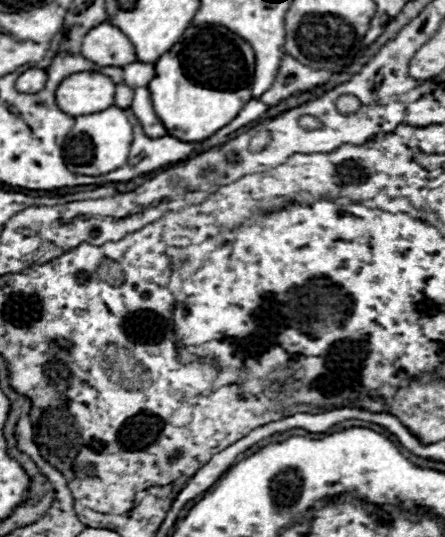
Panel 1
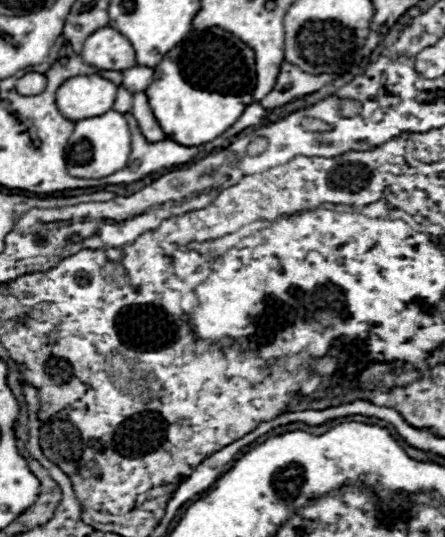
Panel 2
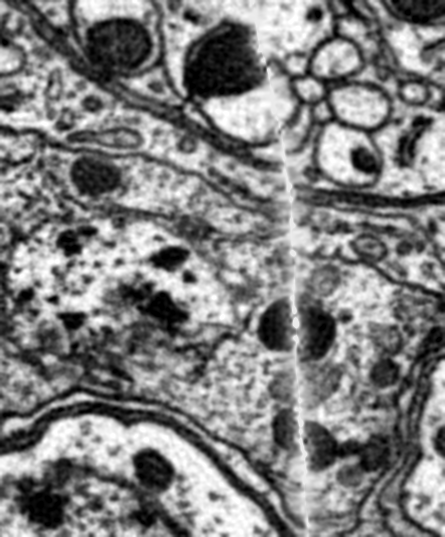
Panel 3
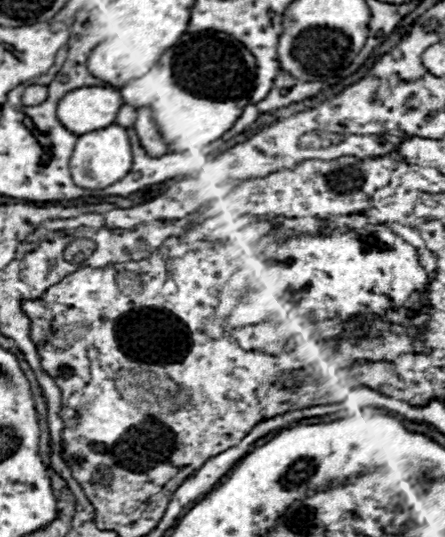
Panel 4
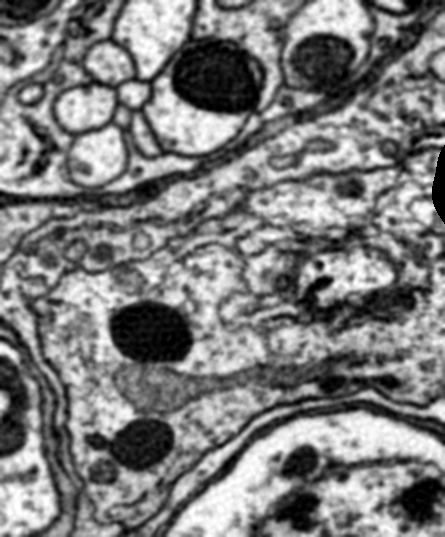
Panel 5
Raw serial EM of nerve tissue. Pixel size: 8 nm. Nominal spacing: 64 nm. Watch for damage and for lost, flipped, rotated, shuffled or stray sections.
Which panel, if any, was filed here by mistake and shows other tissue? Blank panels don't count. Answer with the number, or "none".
none

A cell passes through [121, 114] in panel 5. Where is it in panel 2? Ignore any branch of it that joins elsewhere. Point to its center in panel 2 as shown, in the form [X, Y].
[123, 100]

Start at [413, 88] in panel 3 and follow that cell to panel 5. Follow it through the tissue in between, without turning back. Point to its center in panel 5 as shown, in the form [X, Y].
[33, 93]

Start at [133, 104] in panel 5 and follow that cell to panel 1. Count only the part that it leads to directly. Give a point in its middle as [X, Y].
[139, 75]

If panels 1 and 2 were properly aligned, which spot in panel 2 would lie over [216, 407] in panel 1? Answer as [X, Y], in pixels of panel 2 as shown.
[216, 407]

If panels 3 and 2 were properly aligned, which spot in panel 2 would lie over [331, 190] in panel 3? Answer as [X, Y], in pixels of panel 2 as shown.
[113, 185]

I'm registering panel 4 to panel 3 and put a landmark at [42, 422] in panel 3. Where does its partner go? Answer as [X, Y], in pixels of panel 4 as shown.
[397, 423]

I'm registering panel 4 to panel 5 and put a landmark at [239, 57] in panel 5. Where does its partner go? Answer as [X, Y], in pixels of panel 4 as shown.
[236, 52]

